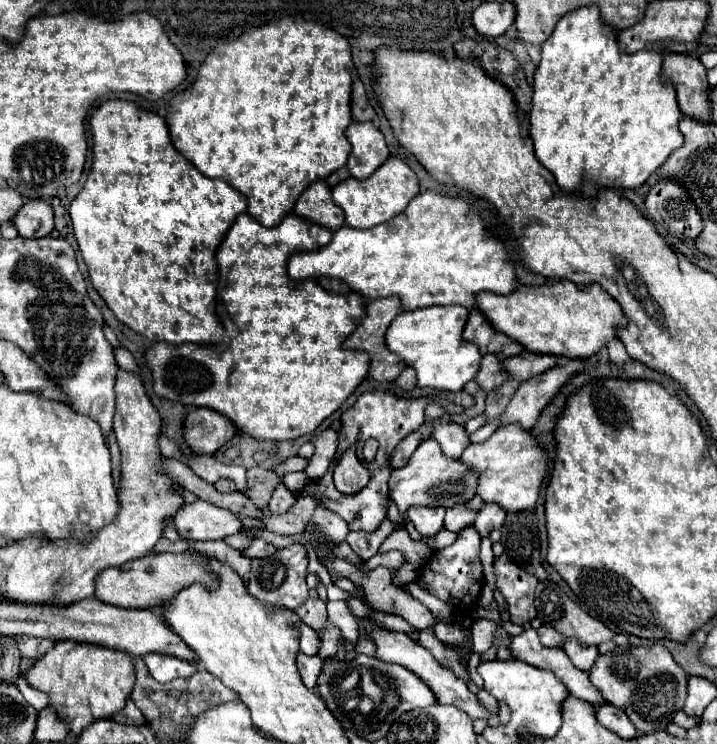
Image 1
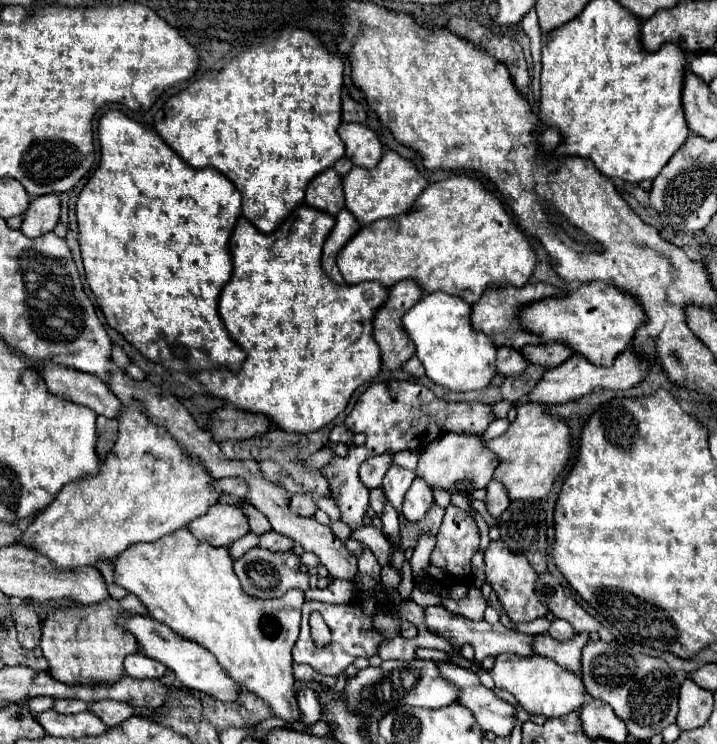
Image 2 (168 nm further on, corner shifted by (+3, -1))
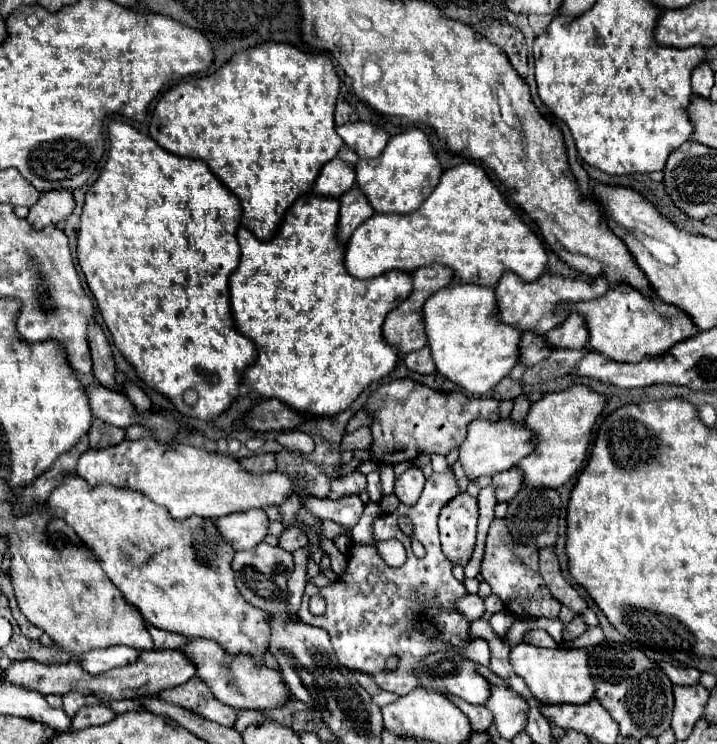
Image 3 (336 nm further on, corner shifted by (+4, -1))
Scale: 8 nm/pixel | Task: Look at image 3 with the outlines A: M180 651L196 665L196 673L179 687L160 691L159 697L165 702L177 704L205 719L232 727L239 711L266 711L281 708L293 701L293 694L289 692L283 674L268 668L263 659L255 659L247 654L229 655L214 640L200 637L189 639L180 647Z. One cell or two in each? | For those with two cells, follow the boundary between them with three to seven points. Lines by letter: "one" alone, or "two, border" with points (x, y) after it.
A: two, border (195, 675), (208, 686), (218, 699), (237, 712)

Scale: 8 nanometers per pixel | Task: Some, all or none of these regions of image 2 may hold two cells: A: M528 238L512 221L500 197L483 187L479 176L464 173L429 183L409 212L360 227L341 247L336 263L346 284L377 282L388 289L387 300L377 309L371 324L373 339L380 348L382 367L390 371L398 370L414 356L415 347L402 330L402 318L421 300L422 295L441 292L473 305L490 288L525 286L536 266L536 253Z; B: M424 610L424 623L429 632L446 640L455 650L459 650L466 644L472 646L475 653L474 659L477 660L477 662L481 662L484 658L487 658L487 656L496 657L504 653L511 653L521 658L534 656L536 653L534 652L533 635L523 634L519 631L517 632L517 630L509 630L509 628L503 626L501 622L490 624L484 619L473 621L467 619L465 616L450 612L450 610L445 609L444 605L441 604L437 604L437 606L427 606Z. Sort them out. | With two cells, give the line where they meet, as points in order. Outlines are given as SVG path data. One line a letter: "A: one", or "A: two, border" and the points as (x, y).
A: two, border (387, 288), (402, 279), (411, 279), (422, 294)
B: one

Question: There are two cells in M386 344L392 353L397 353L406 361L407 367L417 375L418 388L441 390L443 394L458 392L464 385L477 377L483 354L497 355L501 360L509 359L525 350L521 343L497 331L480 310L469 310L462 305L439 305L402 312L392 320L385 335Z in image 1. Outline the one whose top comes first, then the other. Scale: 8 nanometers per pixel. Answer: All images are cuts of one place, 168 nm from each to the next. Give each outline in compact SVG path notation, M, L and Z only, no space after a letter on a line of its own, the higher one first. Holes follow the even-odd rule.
M439 305L402 312L392 320L386 332L386 344L392 353L406 361L417 375L418 388L441 390L443 394L458 392L477 377L483 354L476 342L467 341L463 330L469 309L462 305Z
M478 308L469 310L463 337L467 341L476 342L482 354L494 354L501 360L509 359L525 350L521 343L497 331Z

